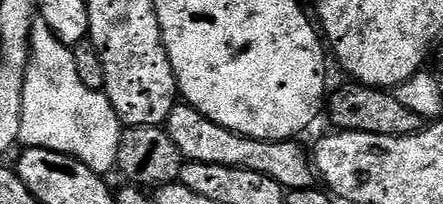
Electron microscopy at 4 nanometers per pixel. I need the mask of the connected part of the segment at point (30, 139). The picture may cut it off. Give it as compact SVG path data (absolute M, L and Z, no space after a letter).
M37 21L32 27L28 70L24 74L19 145L46 148L76 158L104 176L107 170L117 169L121 133L120 117L114 112L108 95L82 84L73 47L62 44L44 22Z

